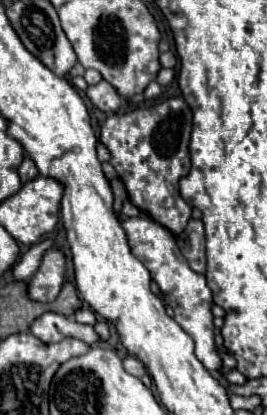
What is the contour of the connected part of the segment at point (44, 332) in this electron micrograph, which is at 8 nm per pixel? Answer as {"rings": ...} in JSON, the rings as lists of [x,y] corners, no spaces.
{"rings":[[[47,312],[37,318],[31,326],[31,334],[35,334],[43,342],[61,342],[61,338],[81,338],[85,344],[93,346],[99,342],[93,326],[79,324],[69,316]]]}

